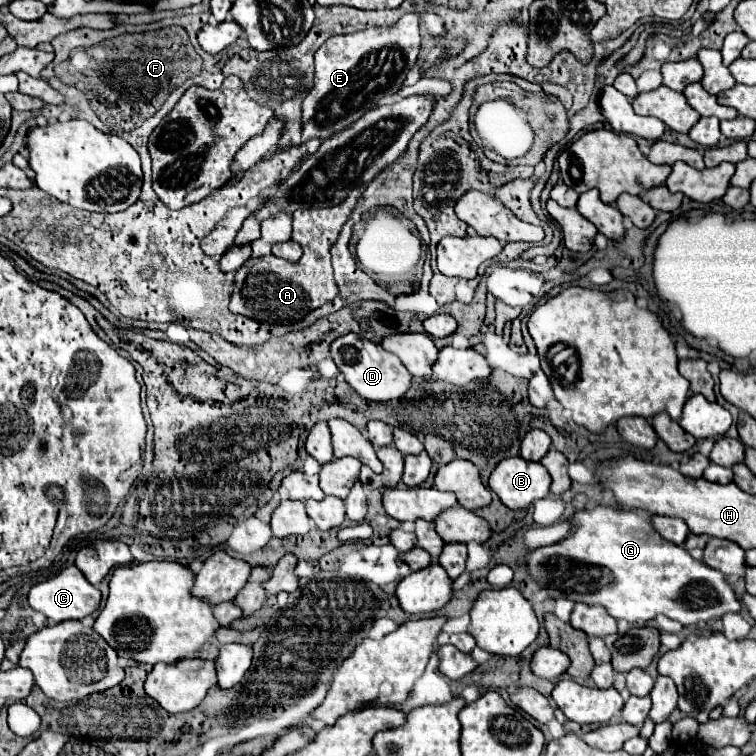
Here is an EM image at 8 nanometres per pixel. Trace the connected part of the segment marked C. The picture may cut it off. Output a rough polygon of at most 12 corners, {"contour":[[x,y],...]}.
{"contour":[[71,565],[31,587],[53,623],[93,615],[101,591]]}

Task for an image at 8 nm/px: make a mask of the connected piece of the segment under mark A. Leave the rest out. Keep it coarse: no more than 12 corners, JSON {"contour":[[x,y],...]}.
{"contour":[[361,191],[293,212],[297,265],[265,255],[237,273],[229,311],[301,321],[337,297],[331,247]]}

